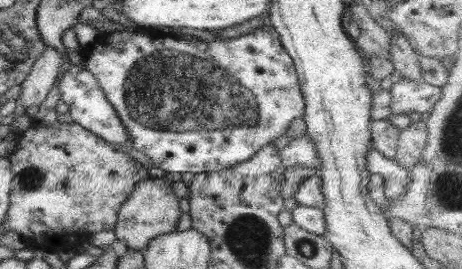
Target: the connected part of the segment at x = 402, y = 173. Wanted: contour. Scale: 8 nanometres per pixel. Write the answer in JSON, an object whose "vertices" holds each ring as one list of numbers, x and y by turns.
{"vertices":[[371,146,371,151,367,155,367,165,367,170,371,174,379,174,384,179,387,201,395,201,405,194,405,188,407,188,410,178,408,169,397,164,395,160,391,161,383,157,373,146]]}

